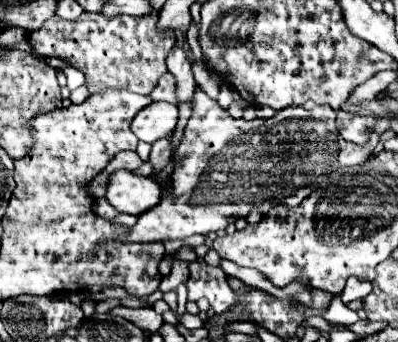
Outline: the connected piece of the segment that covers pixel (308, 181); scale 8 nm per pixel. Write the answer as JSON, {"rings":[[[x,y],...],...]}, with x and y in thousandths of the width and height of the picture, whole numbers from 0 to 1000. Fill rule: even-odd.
{"rings":[[[495,266],[485,336],[435,459],[435,500],[425,529],[405,541],[405,588],[344,629],[344,652],[299,705],[470,699],[490,681],[555,675],[636,611],[656,623],[691,599],[736,611],[842,494],[927,471],[947,412],[952,401],[932,401],[917,424],[872,418],[847,389],[842,325],[791,295],[736,319],[716,313],[681,348],[616,354],[585,348],[545,295]]]}

